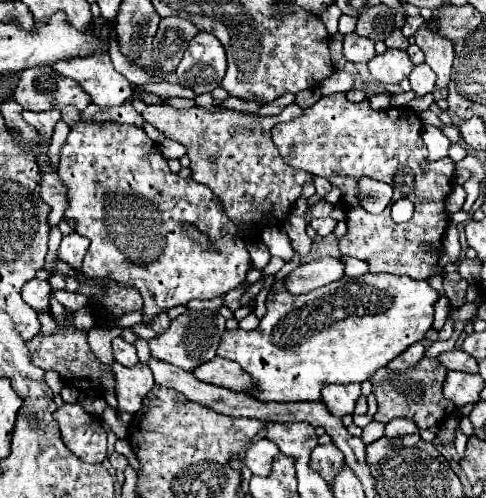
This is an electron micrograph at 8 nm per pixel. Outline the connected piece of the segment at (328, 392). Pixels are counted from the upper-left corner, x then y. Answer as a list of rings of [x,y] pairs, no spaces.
[[[326,385],[322,389],[322,403],[326,403],[328,411],[336,417],[344,417],[354,411],[356,399],[360,397],[360,385]]]

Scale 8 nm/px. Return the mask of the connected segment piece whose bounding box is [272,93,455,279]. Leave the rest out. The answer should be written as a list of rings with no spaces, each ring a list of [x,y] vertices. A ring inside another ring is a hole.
[[[344,93],[318,99],[312,107],[288,123],[278,123],[272,129],[272,139],[282,159],[310,175],[320,175],[330,181],[332,187],[342,191],[342,205],[346,205],[348,231],[338,239],[342,255],[350,255],[368,263],[368,273],[408,275],[412,279],[428,279],[436,275],[438,251],[442,237],[450,223],[450,215],[444,209],[444,199],[452,191],[455,162],[450,157],[429,162],[428,173],[420,171],[420,163],[426,161],[428,149],[420,137],[420,117],[408,107],[390,107],[386,111],[370,109],[368,101],[350,103]],[[372,177],[382,183],[390,183],[396,199],[410,199],[414,203],[414,215],[408,223],[394,223],[390,211],[370,215],[358,201],[358,179]]]

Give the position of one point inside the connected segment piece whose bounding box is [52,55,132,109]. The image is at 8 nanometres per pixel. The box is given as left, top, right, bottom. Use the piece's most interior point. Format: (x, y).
(106, 86)

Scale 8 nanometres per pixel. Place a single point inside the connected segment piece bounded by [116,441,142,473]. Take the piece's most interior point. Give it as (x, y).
(123, 447)

